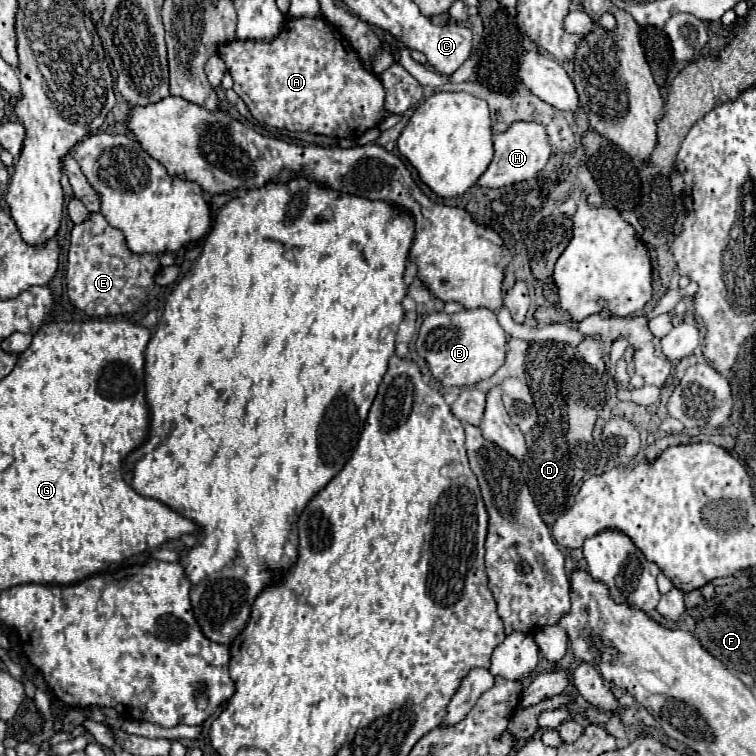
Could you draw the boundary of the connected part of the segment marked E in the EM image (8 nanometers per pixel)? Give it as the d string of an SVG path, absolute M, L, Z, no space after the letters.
M90 214L86 222L74 226L70 236L66 266L68 296L72 304L90 318L132 314L158 294L160 288L154 286L154 274L158 268L160 262L156 254L132 254L122 230L110 226L102 214Z

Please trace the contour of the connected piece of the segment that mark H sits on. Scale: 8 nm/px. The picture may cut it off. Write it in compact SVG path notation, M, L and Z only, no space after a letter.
M512 122L508 126L508 130L494 134L494 160L490 162L488 170L480 176L478 186L486 186L486 188L502 188L502 186L510 186L514 182L522 182L528 178L534 178L548 162L552 148L550 148L550 138L546 134L544 124L540 122Z

